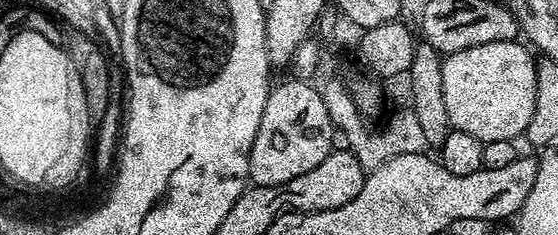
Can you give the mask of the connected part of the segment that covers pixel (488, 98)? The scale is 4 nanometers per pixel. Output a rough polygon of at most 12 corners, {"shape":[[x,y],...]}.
{"shape":[[516,40],[443,57],[455,131],[527,133],[538,60]]}

